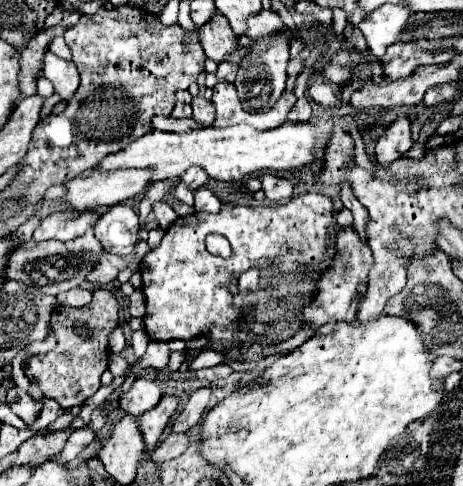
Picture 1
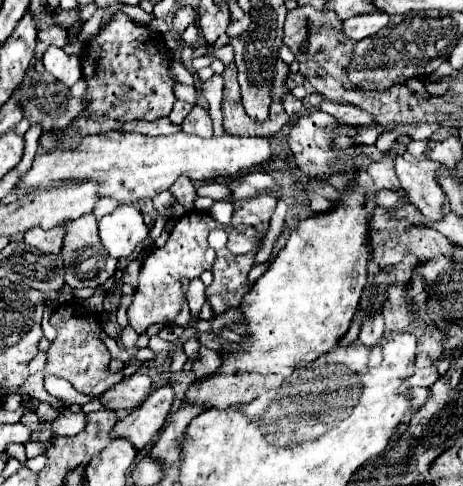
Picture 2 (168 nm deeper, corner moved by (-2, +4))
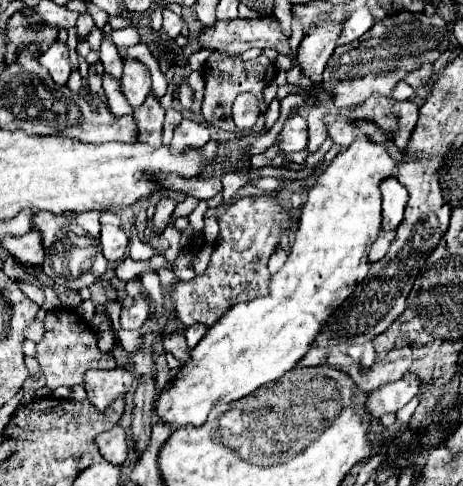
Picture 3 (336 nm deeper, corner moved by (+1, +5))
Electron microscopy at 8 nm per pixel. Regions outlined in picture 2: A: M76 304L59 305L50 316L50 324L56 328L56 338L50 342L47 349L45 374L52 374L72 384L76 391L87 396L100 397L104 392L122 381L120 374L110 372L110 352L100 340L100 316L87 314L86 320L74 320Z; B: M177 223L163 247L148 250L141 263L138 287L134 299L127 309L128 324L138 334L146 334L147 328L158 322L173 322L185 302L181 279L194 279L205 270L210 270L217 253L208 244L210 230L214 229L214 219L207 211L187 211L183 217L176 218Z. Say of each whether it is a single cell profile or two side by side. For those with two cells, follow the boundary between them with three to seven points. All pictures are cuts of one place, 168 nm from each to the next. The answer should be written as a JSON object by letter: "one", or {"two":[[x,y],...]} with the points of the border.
{"A":"one","B":"one"}

